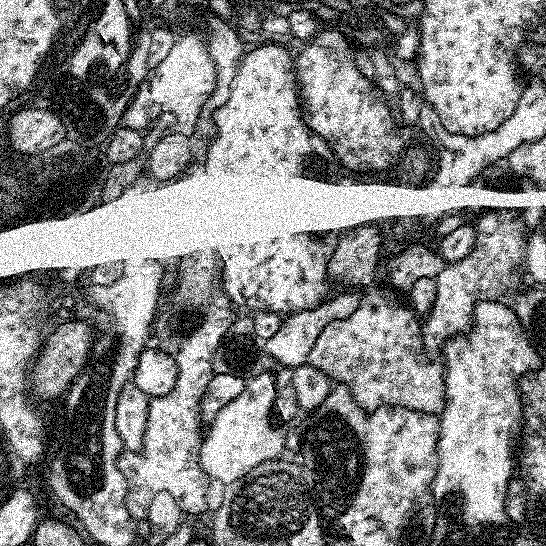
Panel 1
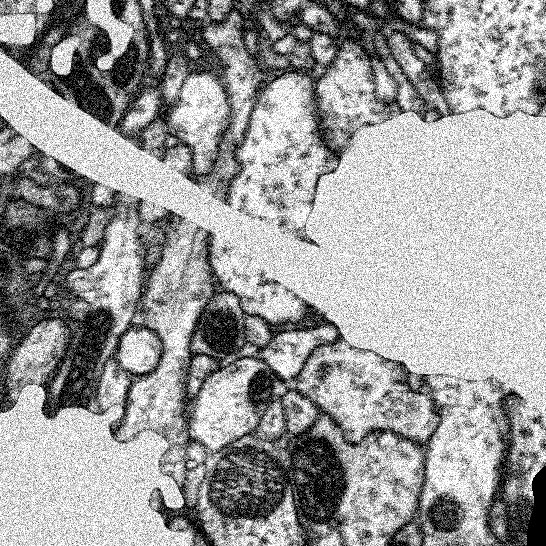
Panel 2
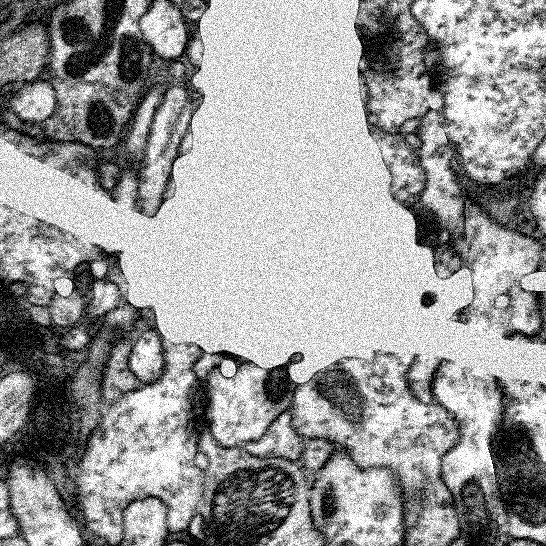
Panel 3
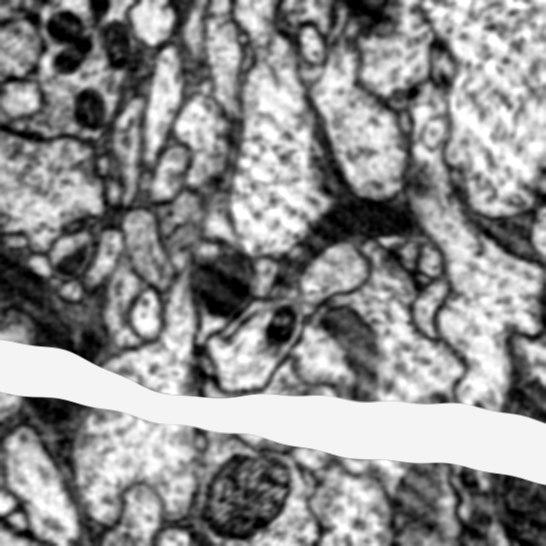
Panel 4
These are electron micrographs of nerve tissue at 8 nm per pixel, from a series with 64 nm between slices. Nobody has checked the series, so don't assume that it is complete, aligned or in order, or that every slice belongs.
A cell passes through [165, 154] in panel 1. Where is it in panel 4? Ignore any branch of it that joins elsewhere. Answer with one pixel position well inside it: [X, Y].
[167, 183]

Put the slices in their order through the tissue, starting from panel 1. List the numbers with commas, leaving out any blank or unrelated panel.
1, 2, 3, 4

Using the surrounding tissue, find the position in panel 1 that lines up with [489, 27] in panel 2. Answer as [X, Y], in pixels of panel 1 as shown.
[470, 3]

